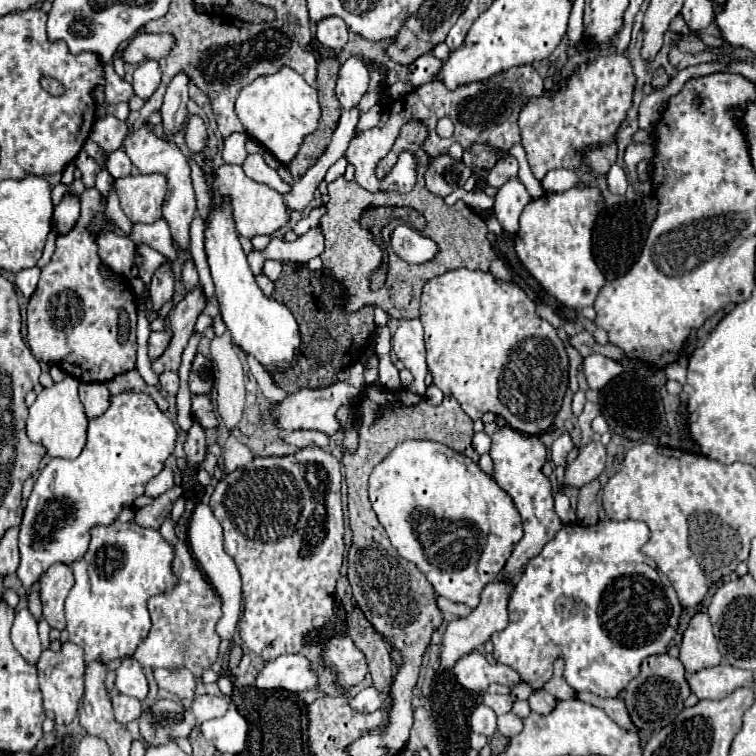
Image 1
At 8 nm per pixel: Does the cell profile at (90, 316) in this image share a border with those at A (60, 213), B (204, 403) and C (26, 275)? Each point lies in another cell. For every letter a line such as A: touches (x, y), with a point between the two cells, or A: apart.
A: touches (76, 221)
B: apart
C: touches (36, 283)

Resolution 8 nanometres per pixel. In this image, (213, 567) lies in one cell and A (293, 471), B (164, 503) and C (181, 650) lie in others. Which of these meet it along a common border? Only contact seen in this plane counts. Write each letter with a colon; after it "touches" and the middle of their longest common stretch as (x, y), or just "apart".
A: touches (223, 546)
B: apart
C: touches (211, 585)

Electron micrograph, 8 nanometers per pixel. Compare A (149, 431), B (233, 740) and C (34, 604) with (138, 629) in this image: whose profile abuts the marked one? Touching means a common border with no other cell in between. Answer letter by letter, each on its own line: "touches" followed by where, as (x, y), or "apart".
A: touches (89, 539)
B: apart
C: apart

